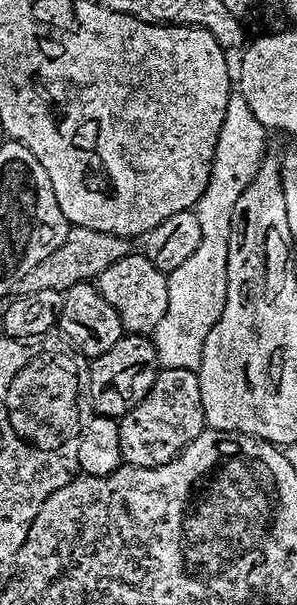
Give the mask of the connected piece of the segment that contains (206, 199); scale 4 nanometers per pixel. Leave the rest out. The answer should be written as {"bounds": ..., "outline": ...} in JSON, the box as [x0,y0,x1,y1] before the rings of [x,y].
{"bounds":[153,92,268,372],"outline":[[[240,92],[231,93],[228,100],[228,108],[224,108],[224,124],[220,124],[220,136],[216,140],[216,152],[212,160],[212,172],[206,185],[205,192],[200,196],[196,213],[200,220],[200,244],[196,252],[180,264],[166,279],[168,284],[168,312],[164,312],[164,320],[156,324],[153,332],[154,347],[158,353],[158,365],[162,368],[184,368],[197,372],[202,363],[204,352],[204,340],[208,332],[220,320],[220,312],[224,312],[224,300],[226,299],[226,265],[228,264],[228,236],[230,235],[230,221],[232,220],[232,208],[236,208],[236,200],[240,200],[240,192],[252,184],[256,172],[260,168],[263,158],[268,153],[266,147],[268,131],[265,126],[252,116],[252,108],[248,108],[248,100]]]}

